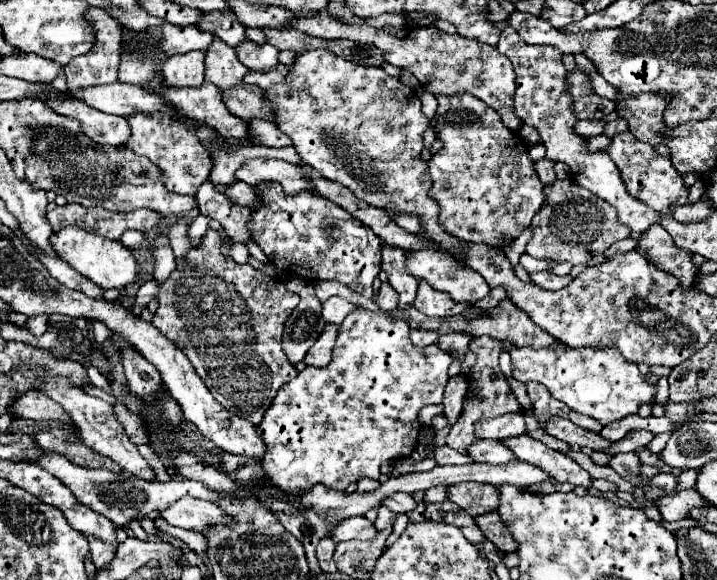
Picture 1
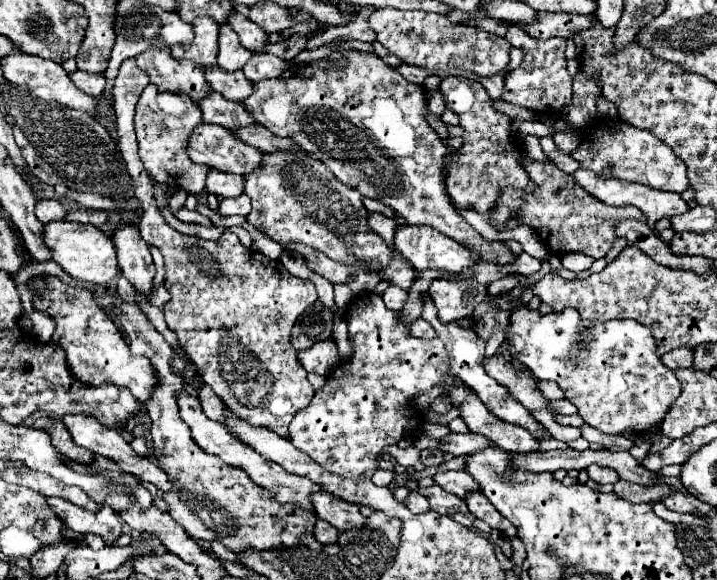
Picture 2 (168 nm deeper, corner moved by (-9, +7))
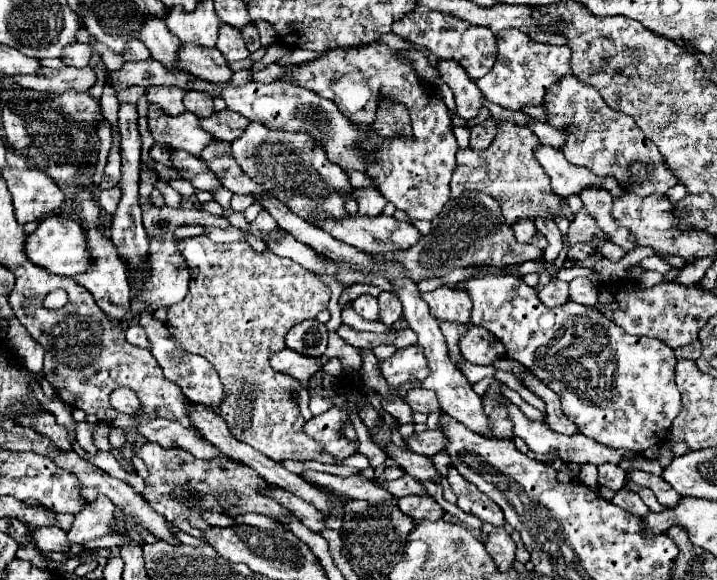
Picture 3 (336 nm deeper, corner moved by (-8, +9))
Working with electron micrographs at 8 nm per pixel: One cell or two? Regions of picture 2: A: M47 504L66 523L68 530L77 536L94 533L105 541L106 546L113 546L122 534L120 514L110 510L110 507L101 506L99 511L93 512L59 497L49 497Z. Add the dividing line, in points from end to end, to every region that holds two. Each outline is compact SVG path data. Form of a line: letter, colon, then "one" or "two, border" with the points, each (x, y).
A: one

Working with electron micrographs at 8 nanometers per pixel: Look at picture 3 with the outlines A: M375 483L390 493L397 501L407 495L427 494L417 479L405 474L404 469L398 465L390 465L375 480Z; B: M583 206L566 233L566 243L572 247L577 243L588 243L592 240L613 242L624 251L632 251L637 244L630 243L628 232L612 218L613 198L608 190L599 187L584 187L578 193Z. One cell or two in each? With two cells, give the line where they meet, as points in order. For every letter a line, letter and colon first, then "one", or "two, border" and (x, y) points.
A: two, border (404, 473), (393, 480), (376, 480)
B: two, border (584, 206), (597, 224), (611, 241)

